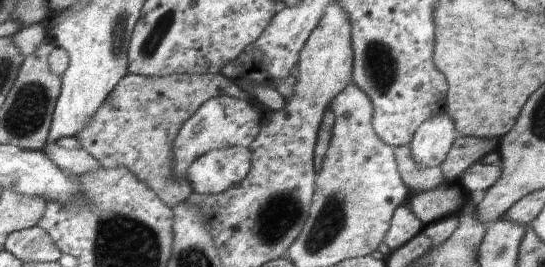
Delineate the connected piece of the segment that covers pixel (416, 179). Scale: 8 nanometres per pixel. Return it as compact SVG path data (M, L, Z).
M409 146L393 149L396 155L397 169L409 191L424 192L446 185L440 166L419 167L418 162L413 159Z

